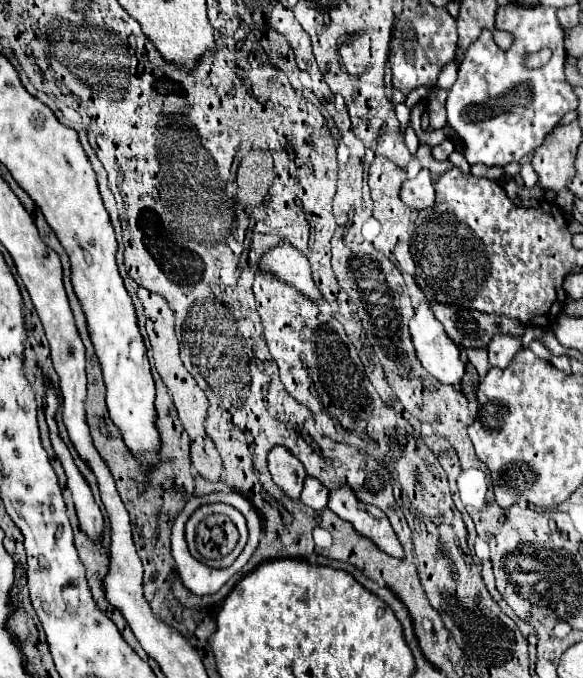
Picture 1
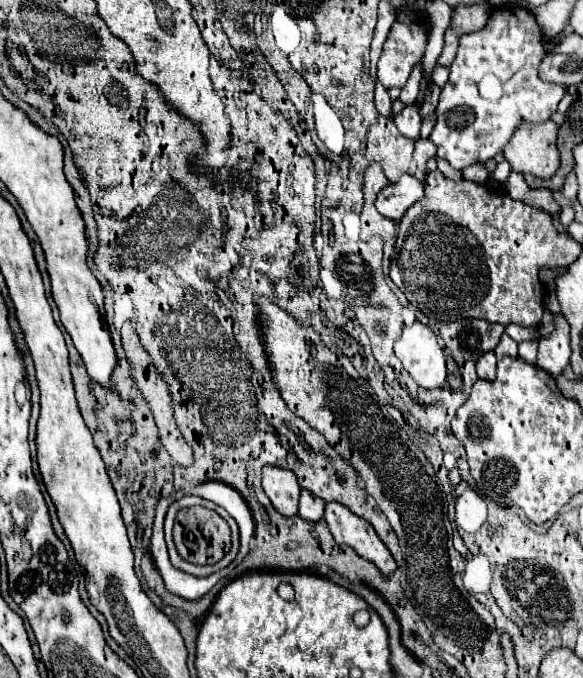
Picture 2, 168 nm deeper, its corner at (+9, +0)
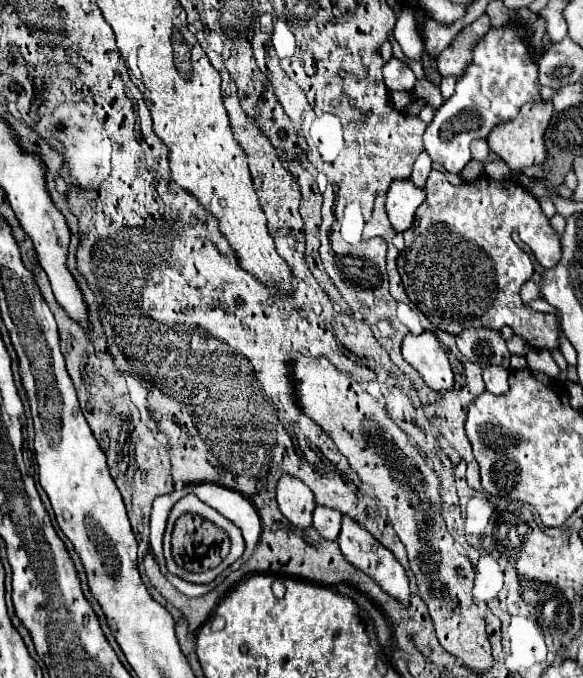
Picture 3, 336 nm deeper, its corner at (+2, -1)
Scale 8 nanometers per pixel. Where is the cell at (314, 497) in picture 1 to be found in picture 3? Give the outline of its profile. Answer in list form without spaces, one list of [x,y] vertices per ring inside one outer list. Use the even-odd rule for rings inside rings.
[[[317,506],[313,512],[313,526],[321,534],[321,538],[337,540],[337,534],[341,530],[341,518],[343,518],[343,514],[339,514],[337,510]]]

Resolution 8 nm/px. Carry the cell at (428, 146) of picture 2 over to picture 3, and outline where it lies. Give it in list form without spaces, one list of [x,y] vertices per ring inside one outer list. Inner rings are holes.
[[[421,152],[413,164],[413,174],[411,174],[411,180],[417,188],[423,188],[425,186],[425,180],[431,172],[431,158],[427,152]]]

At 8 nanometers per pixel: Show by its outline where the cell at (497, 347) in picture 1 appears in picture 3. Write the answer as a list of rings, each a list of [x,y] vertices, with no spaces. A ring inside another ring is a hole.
[[[489,366],[483,370],[483,382],[485,382],[485,390],[491,394],[505,394],[507,390],[507,378],[509,372],[501,366]]]

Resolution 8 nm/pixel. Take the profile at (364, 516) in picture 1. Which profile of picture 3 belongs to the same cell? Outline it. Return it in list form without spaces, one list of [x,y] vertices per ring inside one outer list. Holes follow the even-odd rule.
[[[343,516],[343,526],[341,526],[341,534],[339,534],[337,542],[341,546],[341,554],[345,556],[345,560],[349,564],[353,564],[357,570],[365,572],[369,578],[373,578],[391,598],[401,602],[401,606],[409,606],[411,592],[409,592],[407,574],[405,574],[403,566],[397,562],[397,558],[381,542],[373,540],[373,536],[367,530],[363,530],[357,522],[353,522],[349,516]]]

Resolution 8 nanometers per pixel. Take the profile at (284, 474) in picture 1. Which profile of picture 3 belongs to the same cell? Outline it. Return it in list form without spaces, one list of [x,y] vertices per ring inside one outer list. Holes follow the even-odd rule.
[[[283,474],[277,484],[277,502],[281,514],[299,528],[311,526],[311,516],[315,510],[313,492],[297,478]]]

